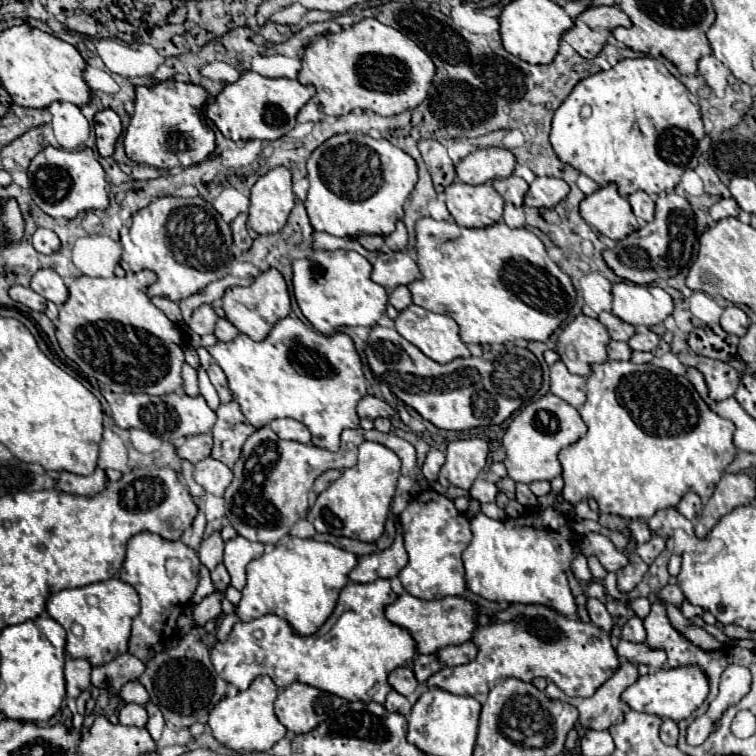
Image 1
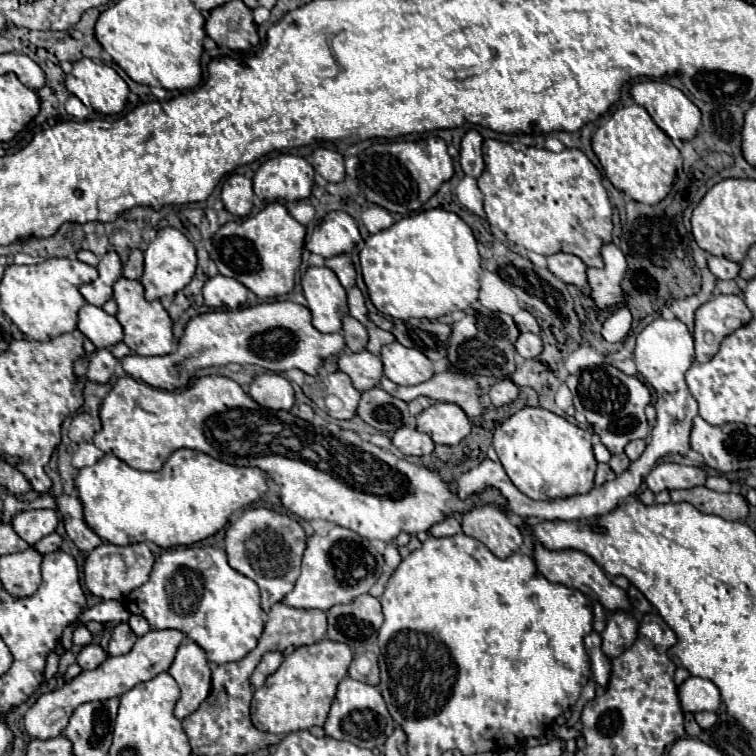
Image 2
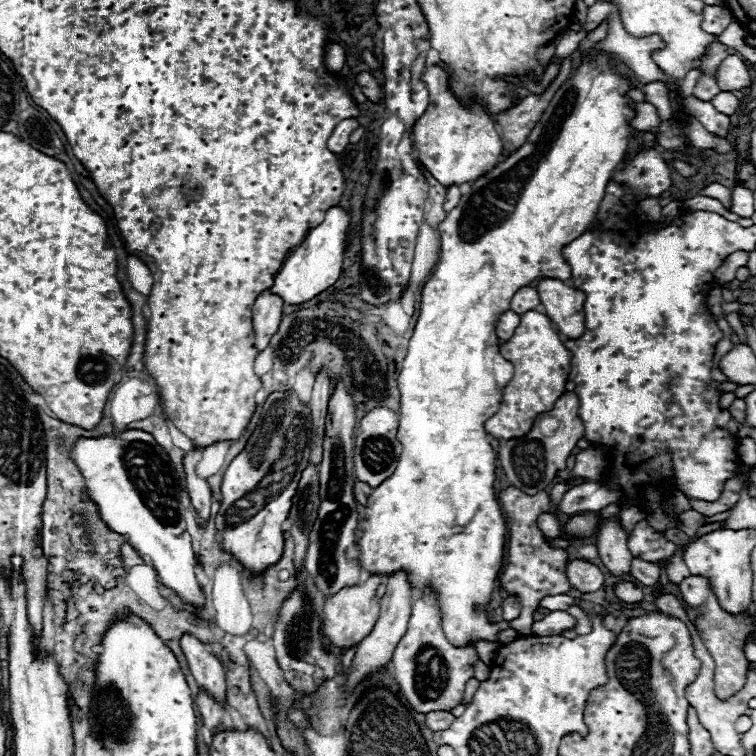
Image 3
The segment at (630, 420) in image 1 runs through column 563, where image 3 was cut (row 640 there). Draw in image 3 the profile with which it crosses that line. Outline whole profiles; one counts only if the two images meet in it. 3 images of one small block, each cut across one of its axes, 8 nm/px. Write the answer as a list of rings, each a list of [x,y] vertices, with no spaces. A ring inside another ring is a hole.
[[[608,20],[580,40],[578,50],[582,52],[582,64],[574,76],[560,86],[526,142],[486,176],[474,180],[470,190],[462,194],[460,204],[440,222],[440,258],[420,292],[420,314],[398,376],[400,410],[396,436],[404,450],[396,472],[368,496],[368,528],[358,540],[360,566],[370,574],[390,574],[406,568],[410,584],[416,590],[424,584],[438,588],[442,630],[456,646],[480,638],[496,642],[496,632],[508,628],[509,624],[507,621],[490,624],[486,618],[486,604],[502,568],[506,522],[494,494],[496,454],[490,446],[484,422],[498,412],[502,386],[508,384],[514,372],[512,364],[500,356],[498,344],[492,342],[498,340],[496,320],[510,308],[514,292],[532,280],[540,276],[558,278],[562,282],[570,280],[570,268],[562,256],[562,248],[584,234],[594,222],[606,184],[628,148],[630,120],[636,116],[636,110],[630,108],[632,100],[626,96],[632,88],[630,80],[618,74],[608,54],[594,50],[596,42],[604,40],[606,34]],[[474,604],[482,606],[478,614],[472,610]]]

